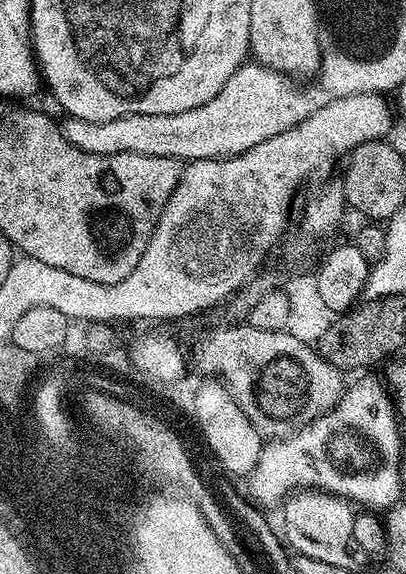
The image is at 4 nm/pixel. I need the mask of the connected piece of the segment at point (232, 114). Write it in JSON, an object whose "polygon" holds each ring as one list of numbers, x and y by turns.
{"polygon":[[331,57,320,65,311,80,297,84,286,74,248,60,226,80,214,100,206,100,206,104,190,108,190,112,131,114,105,122,65,117,62,129,74,148,98,156,141,154,181,160,232,158,254,148,254,144,262,144,262,140,270,140,270,136,278,136,278,132,302,124,302,120,318,112,318,108,342,100,342,96,360,94,358,66,364,64,358,64,354,58]]}

